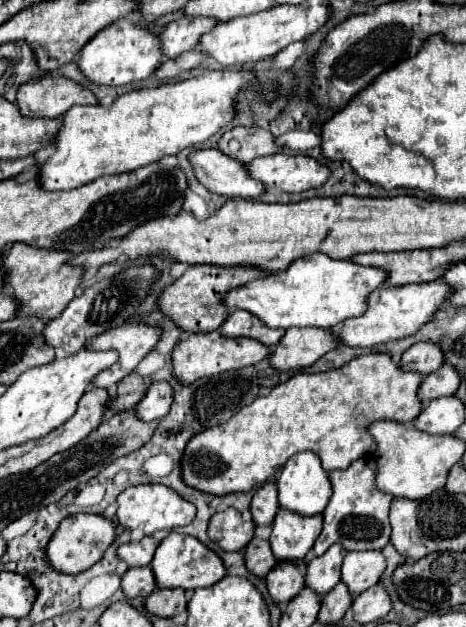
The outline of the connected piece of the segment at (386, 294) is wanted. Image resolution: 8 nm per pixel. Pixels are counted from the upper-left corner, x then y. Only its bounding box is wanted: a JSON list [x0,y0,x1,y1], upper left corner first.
[332,282,450,348]

